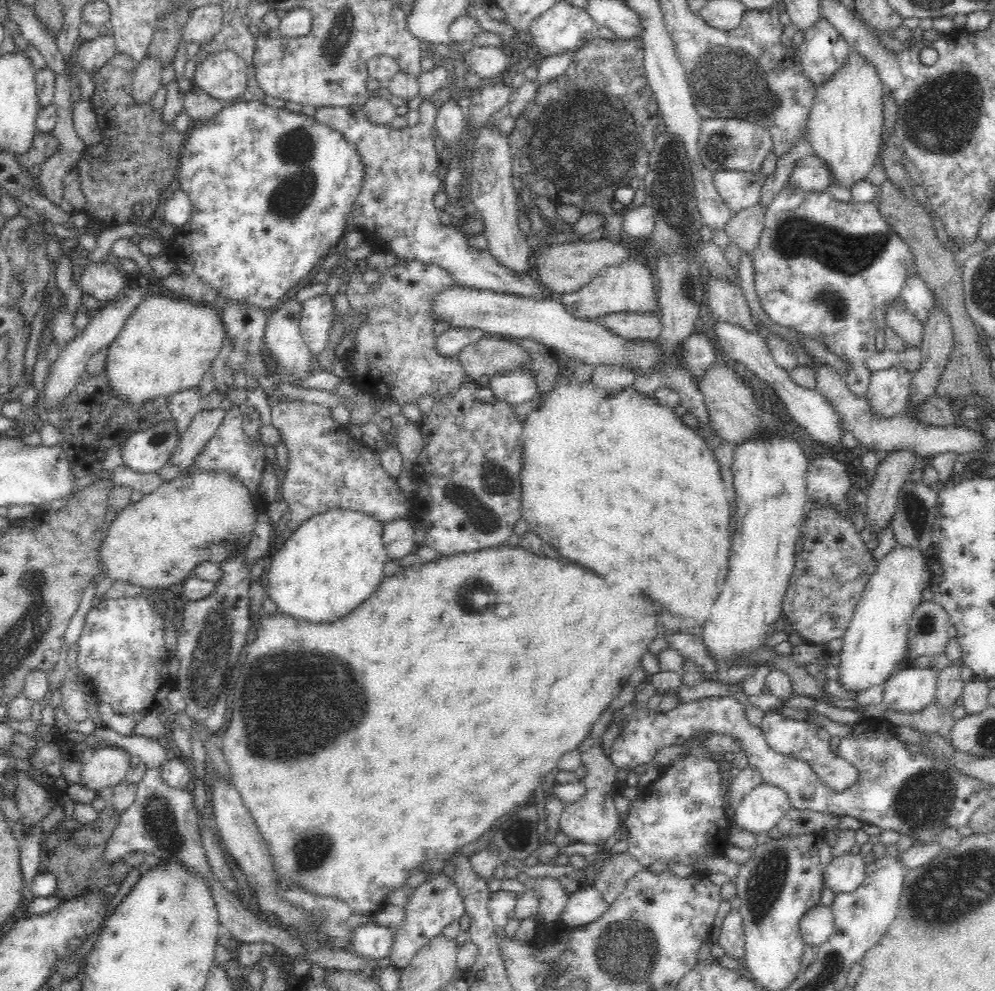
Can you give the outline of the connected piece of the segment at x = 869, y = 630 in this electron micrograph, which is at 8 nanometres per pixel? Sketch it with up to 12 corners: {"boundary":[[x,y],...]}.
{"boundary":[[918,545],[877,561],[843,636],[860,693],[906,658],[931,572]]}

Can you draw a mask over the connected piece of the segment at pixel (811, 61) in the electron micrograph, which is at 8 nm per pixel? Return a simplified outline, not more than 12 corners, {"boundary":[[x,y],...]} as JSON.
{"boundary":[[819,10],[797,47],[799,69],[818,86],[851,51]]}

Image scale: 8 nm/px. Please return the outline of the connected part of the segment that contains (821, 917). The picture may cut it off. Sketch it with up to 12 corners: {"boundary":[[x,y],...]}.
{"boundary":[[826,905],[810,908],[800,920],[804,944],[820,946],[834,931]]}

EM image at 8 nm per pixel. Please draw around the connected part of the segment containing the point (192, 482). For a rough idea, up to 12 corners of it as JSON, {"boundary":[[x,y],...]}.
{"boundary":[[187,469],[128,504],[98,551],[112,582],[183,583],[247,550],[269,503]]}

